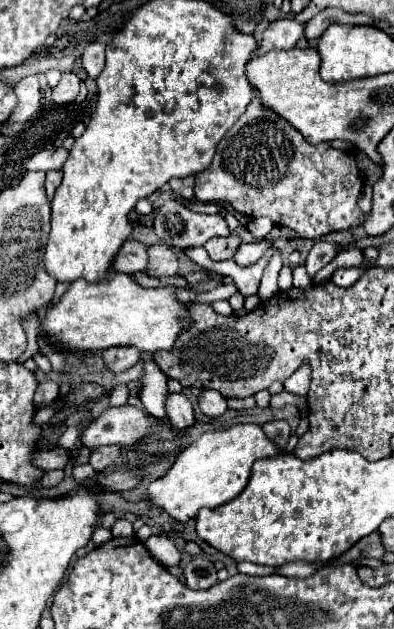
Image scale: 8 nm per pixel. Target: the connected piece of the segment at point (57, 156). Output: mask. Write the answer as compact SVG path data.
M62 147L58 151L48 151L48 149L40 149L36 151L28 163L26 163L26 169L44 169L44 171L50 171L50 169L62 169L64 161L66 161L66 155L68 151L64 151Z

